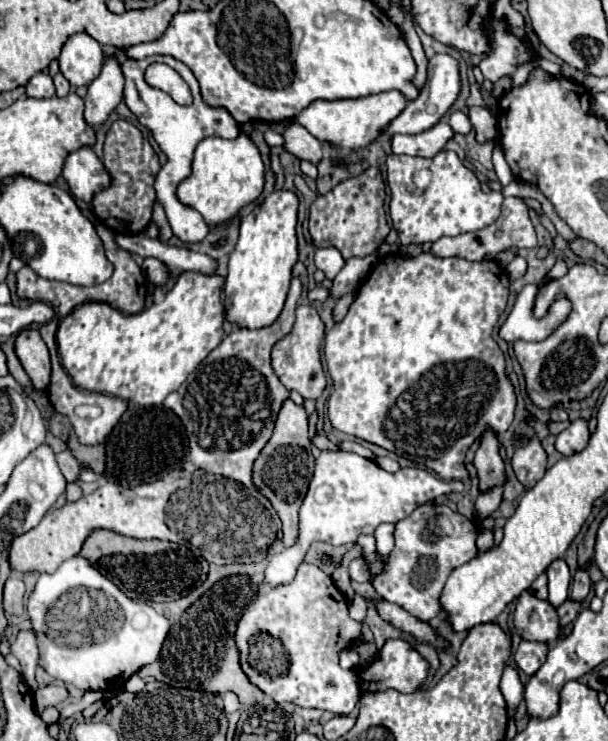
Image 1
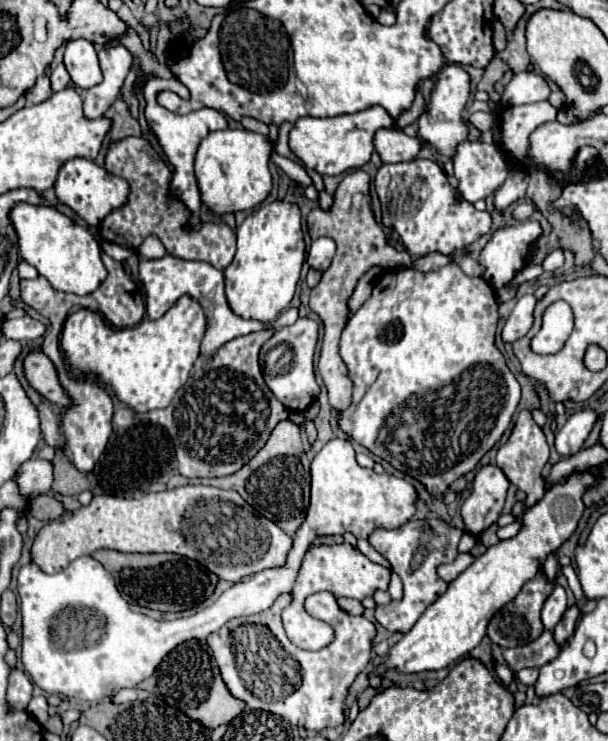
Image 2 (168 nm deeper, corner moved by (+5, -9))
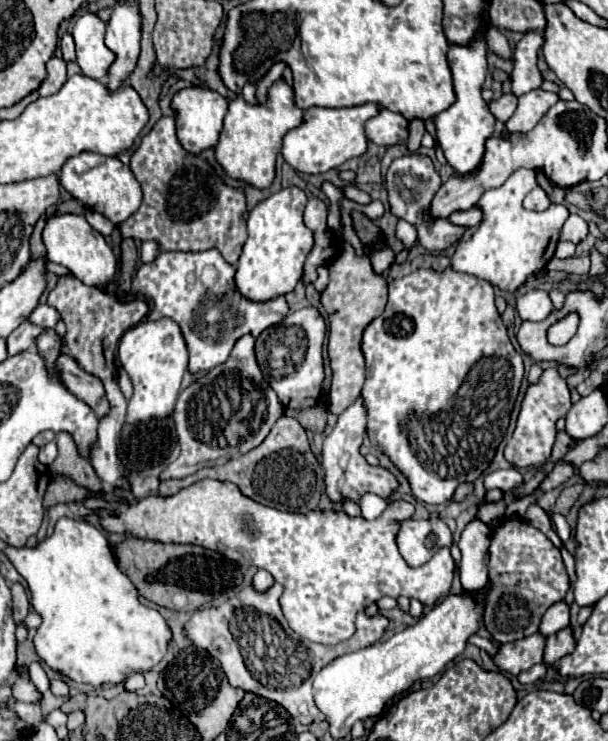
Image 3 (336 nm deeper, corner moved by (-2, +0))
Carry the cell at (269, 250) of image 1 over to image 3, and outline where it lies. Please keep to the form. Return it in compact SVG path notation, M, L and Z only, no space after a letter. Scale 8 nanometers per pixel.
M283 188L277 194L271 194L267 200L259 202L247 218L247 230L249 230L249 238L243 246L241 258L237 262L237 274L235 274L235 284L239 288L239 292L247 298L247 300L273 300L273 296L285 296L289 292L295 290L295 286L299 284L301 276L303 276L303 264L307 254L313 248L313 232L303 224L303 210L307 204L307 196L303 190L299 188Z

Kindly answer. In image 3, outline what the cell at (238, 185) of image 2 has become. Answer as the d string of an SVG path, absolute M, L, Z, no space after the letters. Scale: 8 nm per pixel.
M277 80L269 94L267 104L251 106L241 96L237 96L229 104L229 112L223 120L223 130L219 134L219 142L215 146L215 160L225 170L229 178L247 182L259 190L271 186L275 178L275 158L281 152L283 136L297 128L303 120L303 112L295 108L293 102L293 88L289 88L283 80Z

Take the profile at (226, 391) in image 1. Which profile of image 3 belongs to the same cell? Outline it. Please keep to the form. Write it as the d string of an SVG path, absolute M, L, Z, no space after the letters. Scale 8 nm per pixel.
M241 336L225 364L211 368L199 380L181 390L171 414L175 420L181 454L165 468L161 480L185 478L199 468L225 464L257 448L267 438L269 430L283 414L283 404L263 378L253 348L255 336Z

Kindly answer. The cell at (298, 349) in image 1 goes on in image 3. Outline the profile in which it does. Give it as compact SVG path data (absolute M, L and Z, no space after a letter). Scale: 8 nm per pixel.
M301 308L291 312L281 324L275 324L257 336L255 354L265 380L277 392L281 404L291 410L311 408L321 396L323 384L323 338L325 322L317 308Z

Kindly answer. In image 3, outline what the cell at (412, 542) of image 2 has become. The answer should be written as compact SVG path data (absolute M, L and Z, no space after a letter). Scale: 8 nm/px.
M441 518L401 520L397 530L397 548L413 568L427 564L441 548L455 544L453 532Z

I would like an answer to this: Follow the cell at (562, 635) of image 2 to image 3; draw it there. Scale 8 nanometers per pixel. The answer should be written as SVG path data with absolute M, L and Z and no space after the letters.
M567 626L563 628L561 632L555 632L553 636L547 638L547 644L545 644L545 664L555 664L559 658L571 654L575 648L575 640L573 640L573 628Z

